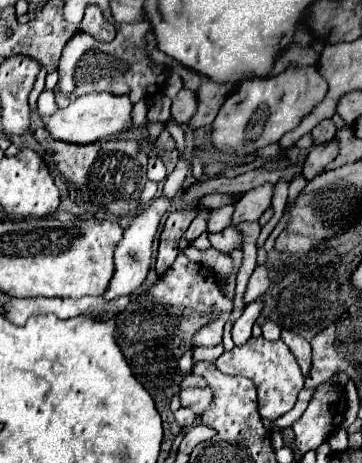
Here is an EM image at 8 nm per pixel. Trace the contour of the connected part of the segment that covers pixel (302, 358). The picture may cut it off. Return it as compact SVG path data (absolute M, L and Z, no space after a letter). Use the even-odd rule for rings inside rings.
M286 329L282 331L282 341L288 345L292 355L296 357L296 361L300 365L300 371L304 375L308 375L308 371L312 367L312 347L310 347L310 343L304 337L300 337L292 331L286 331Z

